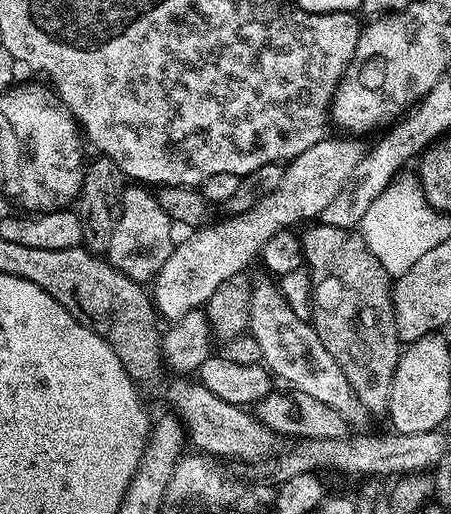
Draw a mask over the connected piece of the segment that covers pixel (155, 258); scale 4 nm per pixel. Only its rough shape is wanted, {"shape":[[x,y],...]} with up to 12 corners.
{"shape":[[122,191],[120,220],[105,257],[146,284],[176,245],[158,195]]}

